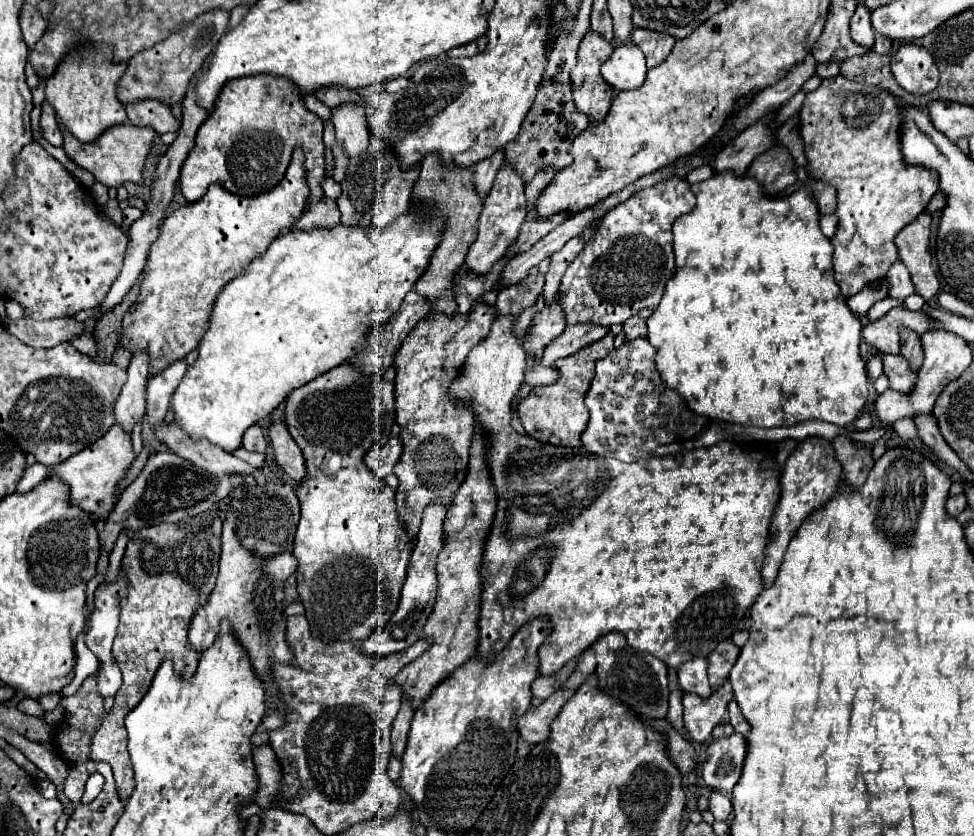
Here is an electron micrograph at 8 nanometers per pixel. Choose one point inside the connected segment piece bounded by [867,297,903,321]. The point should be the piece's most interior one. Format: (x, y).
(884, 305)

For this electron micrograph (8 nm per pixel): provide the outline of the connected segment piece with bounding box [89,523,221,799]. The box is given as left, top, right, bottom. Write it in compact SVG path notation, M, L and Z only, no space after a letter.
M173 523L167 527L145 527L143 531L137 531L133 541L129 541L127 551L123 555L123 571L129 579L129 593L125 599L121 599L121 613L119 613L119 627L113 643L113 655L115 661L119 663L119 669L123 673L123 685L115 695L115 705L101 723L101 727L93 733L91 737L91 761L103 761L109 763L113 773L115 773L115 783L117 783L117 793L121 799L129 799L135 781L133 781L133 771L127 755L127 731L123 725L123 717L143 699L147 693L151 679L155 677L159 665L165 661L167 655L173 655L173 669L175 675L179 677L193 677L197 669L197 659L199 655L195 651L189 651L187 647L187 631L193 615L197 609L205 607L215 581L217 581L217 567L219 567L219 553L221 553L221 541L213 537L211 529L199 529L199 527L189 527L179 531Z

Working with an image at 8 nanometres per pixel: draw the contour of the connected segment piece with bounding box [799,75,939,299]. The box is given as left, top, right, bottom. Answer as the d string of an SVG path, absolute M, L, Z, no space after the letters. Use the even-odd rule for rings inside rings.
M837 75L835 79L825 79L825 81L821 81L821 85L819 85L815 91L807 93L807 97L805 97L805 101L803 101L803 107L801 107L801 111L799 111L799 133L801 133L801 137L803 137L803 141L805 141L805 157L807 157L809 175L811 175L813 179L817 179L817 181L823 181L823 183L835 187L835 191L837 191L837 211L835 211L835 215L837 215L839 223L837 223L835 235L831 237L831 245L833 245L833 249L835 249L835 253L833 253L833 269L835 269L835 281L837 281L839 287L841 287L841 295L843 295L845 299L849 299L851 295L857 295L859 291L863 291L867 285L871 285L871 283L875 283L875 281L883 281L883 279L887 277L889 267L897 261L897 247L895 247L895 243L893 243L895 235L897 235L903 227L907 227L919 213L925 211L927 203L931 201L931 197L933 197L933 195L937 193L937 189L939 189L939 181L935 179L935 173L933 173L933 171L923 171L921 167L903 167L903 159L901 159L901 155L899 155L899 107L897 107L897 101L895 101L895 97L893 97L889 91L881 91L881 89L875 87L875 85L853 83L853 81L845 79L843 75Z

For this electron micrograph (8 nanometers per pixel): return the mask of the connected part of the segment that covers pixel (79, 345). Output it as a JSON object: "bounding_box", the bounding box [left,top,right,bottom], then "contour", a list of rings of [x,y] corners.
{"bounding_box":[71,317,95,355],"contour":[[[91,317],[91,319],[87,319],[85,323],[83,323],[83,333],[79,335],[79,337],[75,337],[75,339],[71,339],[71,345],[77,349],[77,351],[81,351],[81,353],[85,353],[85,355],[95,355],[95,341],[93,341],[93,327],[95,327],[95,317]]]}

